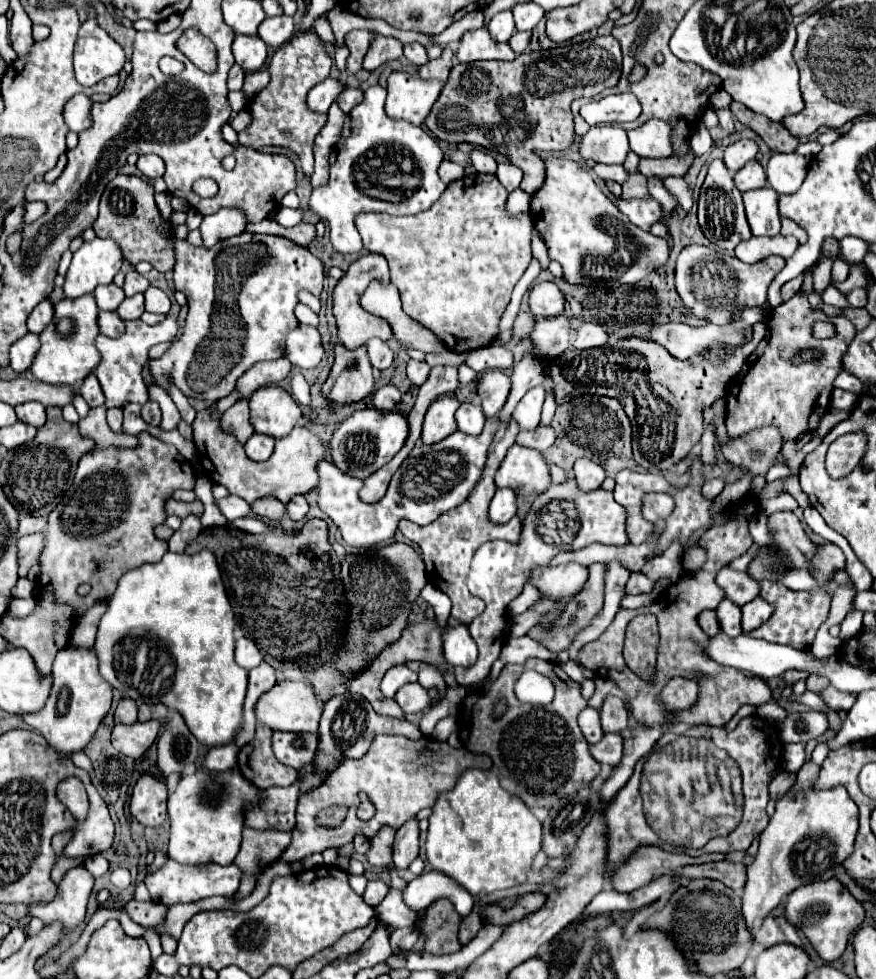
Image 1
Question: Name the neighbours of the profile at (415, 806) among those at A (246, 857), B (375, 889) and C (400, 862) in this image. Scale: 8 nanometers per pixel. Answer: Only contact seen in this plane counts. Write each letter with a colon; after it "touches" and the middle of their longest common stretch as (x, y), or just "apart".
A: touches (288, 845)
B: apart
C: touches (406, 821)

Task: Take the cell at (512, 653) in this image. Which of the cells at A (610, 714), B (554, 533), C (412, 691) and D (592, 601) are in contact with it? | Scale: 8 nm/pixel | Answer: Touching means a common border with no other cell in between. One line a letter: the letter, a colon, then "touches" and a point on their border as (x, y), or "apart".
A: apart
B: touches (498, 657)
C: apart
D: touches (542, 644)

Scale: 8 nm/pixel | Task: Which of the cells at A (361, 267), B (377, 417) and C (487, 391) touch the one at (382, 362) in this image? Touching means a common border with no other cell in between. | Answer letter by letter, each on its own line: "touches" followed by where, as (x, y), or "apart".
A: touches (376, 337)
B: apart
C: apart

